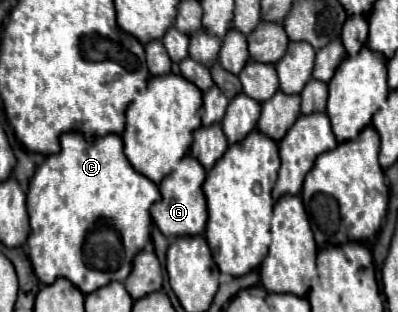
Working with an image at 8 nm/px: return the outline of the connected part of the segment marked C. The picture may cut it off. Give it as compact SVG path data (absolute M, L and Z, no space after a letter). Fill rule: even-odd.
M64 133L60 137L60 153L46 157L36 169L28 189L28 215L32 227L28 237L28 257L36 277L44 285L64 277L84 295L112 281L124 281L132 271L132 259L150 239L150 205L156 201L158 187L148 177L134 171L122 153L122 139L118 135L104 135L94 143L88 143L80 133Z

